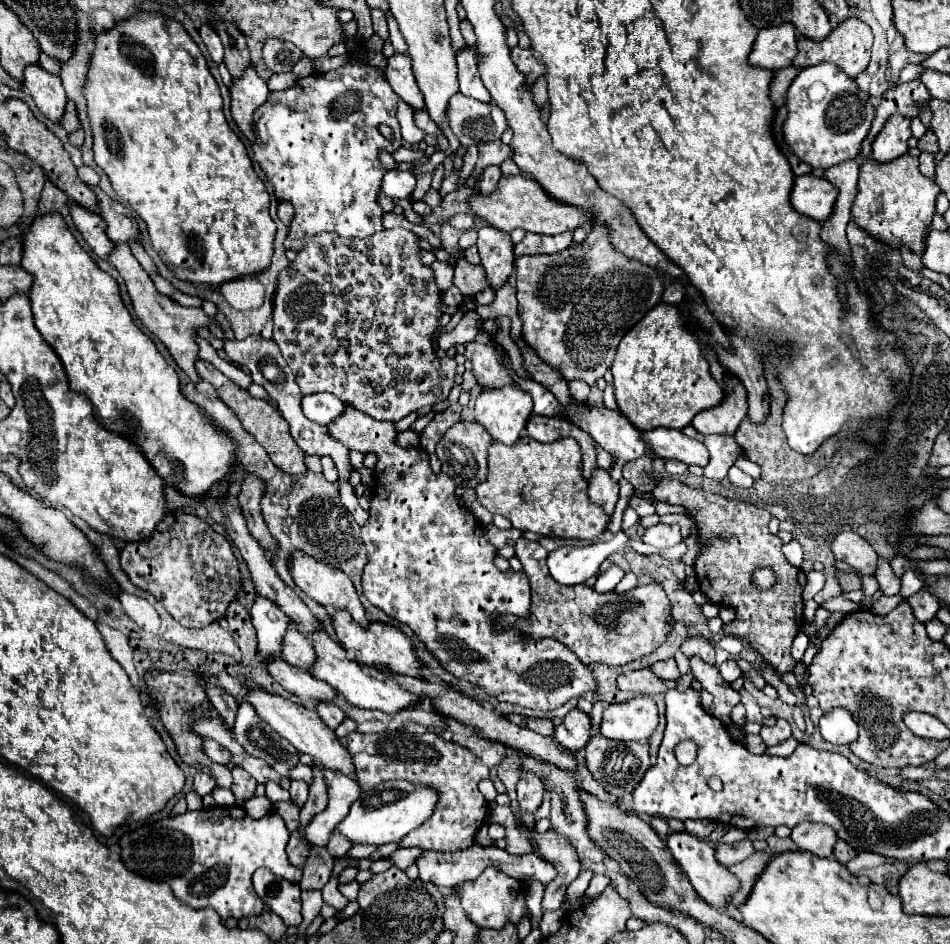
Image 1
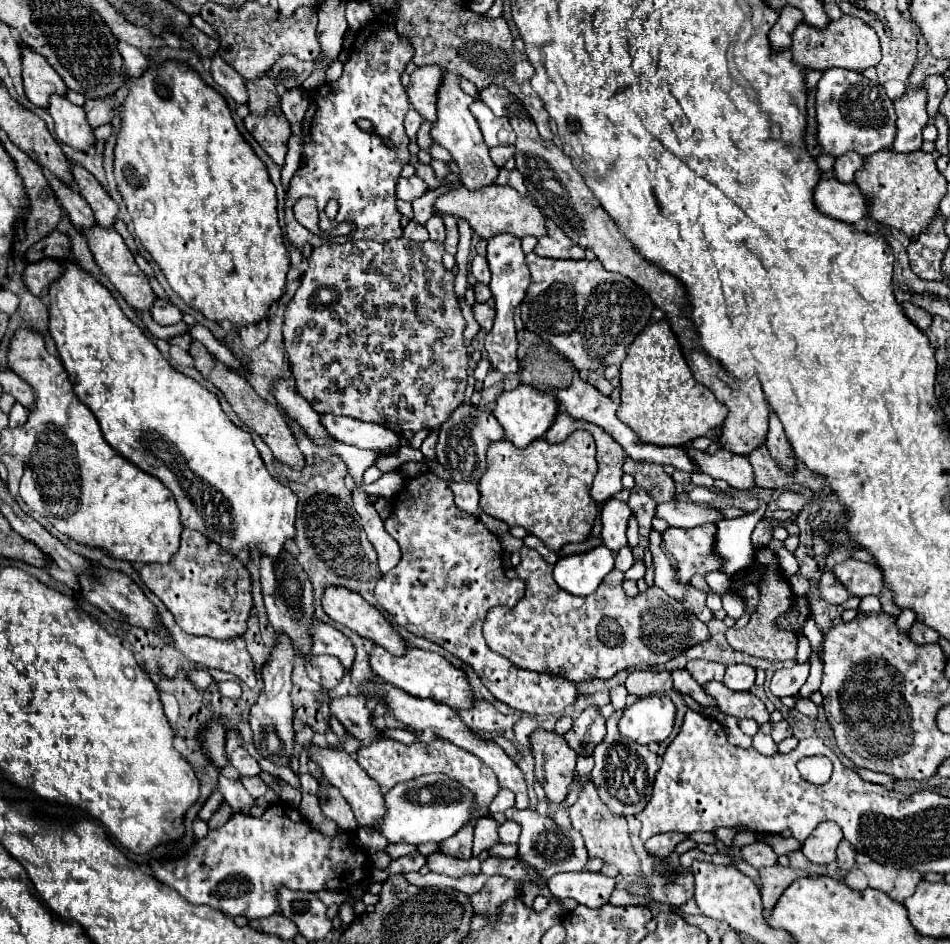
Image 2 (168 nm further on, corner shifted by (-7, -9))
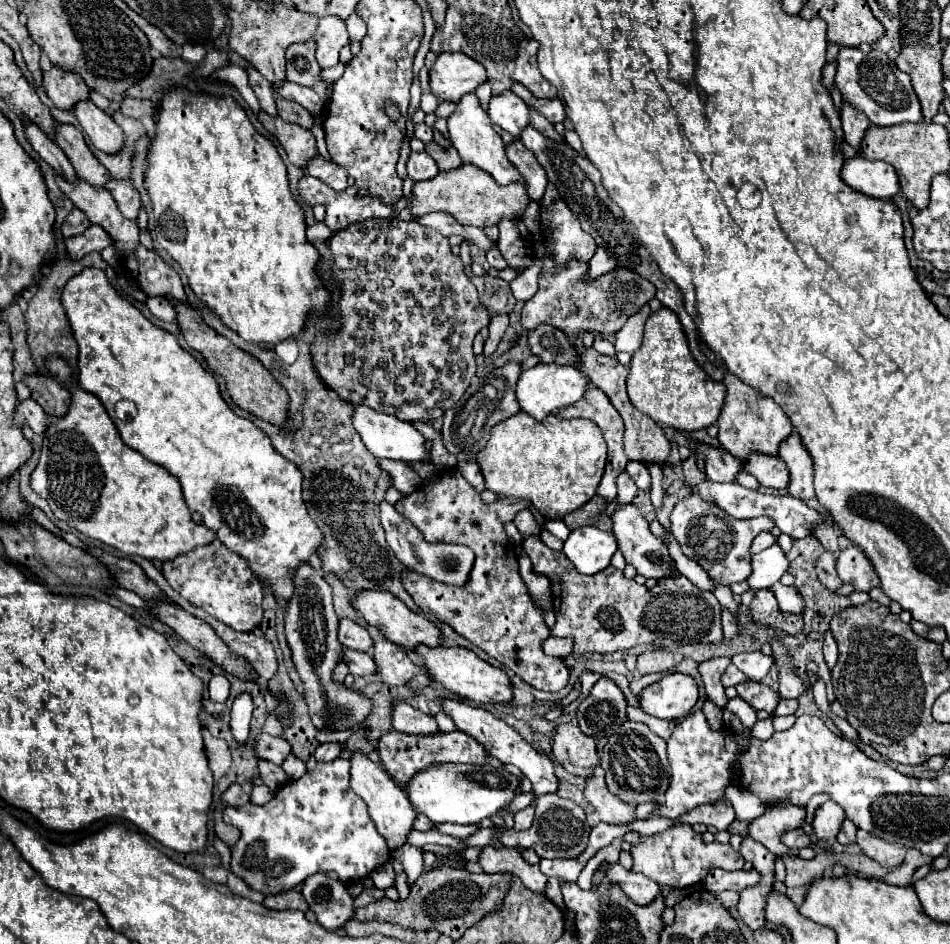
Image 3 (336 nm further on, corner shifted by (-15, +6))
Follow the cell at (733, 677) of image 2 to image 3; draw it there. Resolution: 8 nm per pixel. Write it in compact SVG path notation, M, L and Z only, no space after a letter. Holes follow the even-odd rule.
M743 652L743 654L733 656L733 664L749 680L761 680L773 666L773 656L765 656L763 652Z

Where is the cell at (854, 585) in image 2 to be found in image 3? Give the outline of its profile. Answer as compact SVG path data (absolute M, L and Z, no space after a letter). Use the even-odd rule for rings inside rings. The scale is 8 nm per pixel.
M853 544L841 550L837 558L837 572L845 584L853 584L855 590L869 592L873 586L879 586L879 578L875 576L875 568L871 568L871 560L859 552Z

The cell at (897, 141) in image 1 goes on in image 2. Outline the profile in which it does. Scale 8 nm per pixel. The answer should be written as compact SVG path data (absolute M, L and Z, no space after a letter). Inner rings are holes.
M909 87L905 95L895 99L897 109L897 139L891 145L897 153L909 153L921 149L921 131L929 121L925 111L927 93L923 87Z

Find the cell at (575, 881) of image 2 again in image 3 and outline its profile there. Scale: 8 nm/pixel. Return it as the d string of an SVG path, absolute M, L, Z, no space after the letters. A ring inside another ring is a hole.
M609 864L607 870L597 870L593 874L593 888L599 888L603 878L609 884L619 884L619 888L637 904L649 904L659 894L659 884L645 878L643 874L625 870L621 864Z

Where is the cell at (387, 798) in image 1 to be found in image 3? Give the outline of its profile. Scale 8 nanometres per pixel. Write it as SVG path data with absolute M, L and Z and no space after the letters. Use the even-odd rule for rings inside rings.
M437 764L415 774L405 786L407 798L417 814L425 814L431 822L477 824L483 818L505 810L519 792L517 778L507 768L473 766L473 764Z

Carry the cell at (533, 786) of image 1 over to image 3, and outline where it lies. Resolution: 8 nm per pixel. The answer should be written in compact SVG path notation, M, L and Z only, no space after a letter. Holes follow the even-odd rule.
M573 722L559 724L553 732L553 756L569 772L581 778L591 776L599 764L595 740L585 736Z

